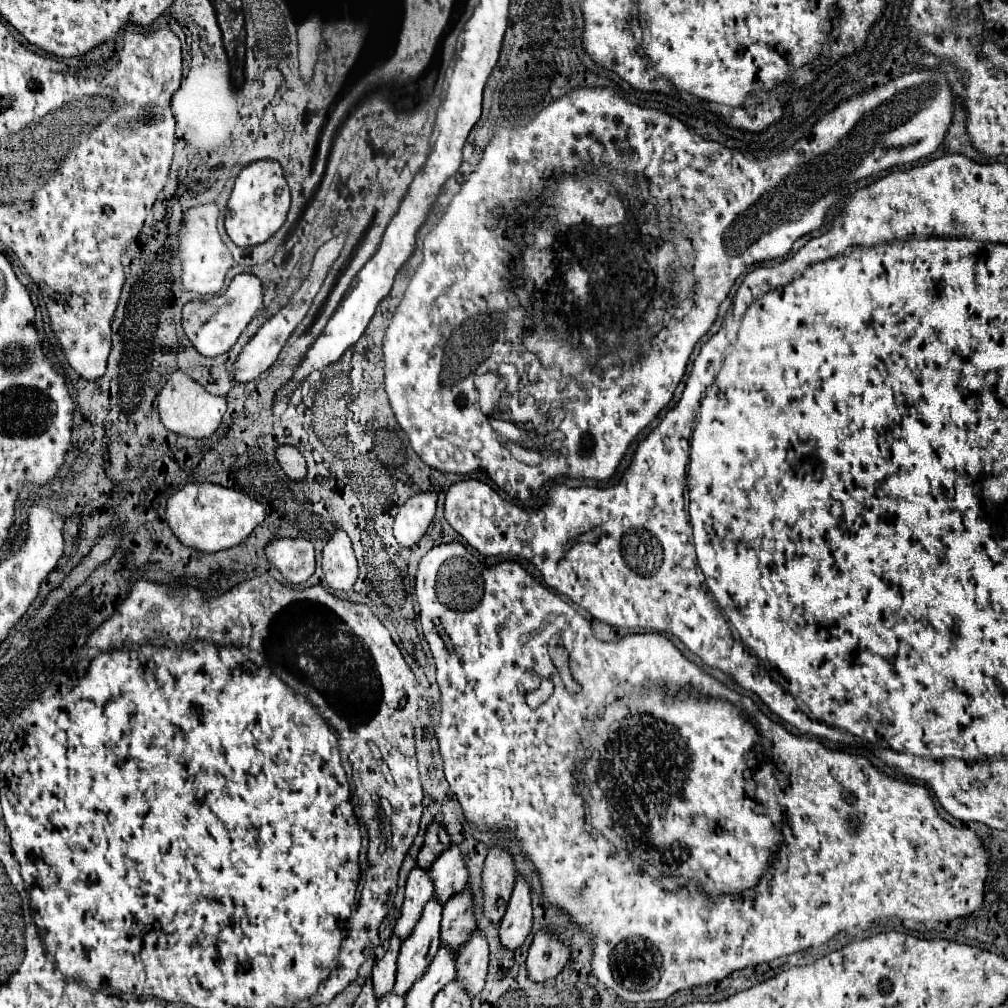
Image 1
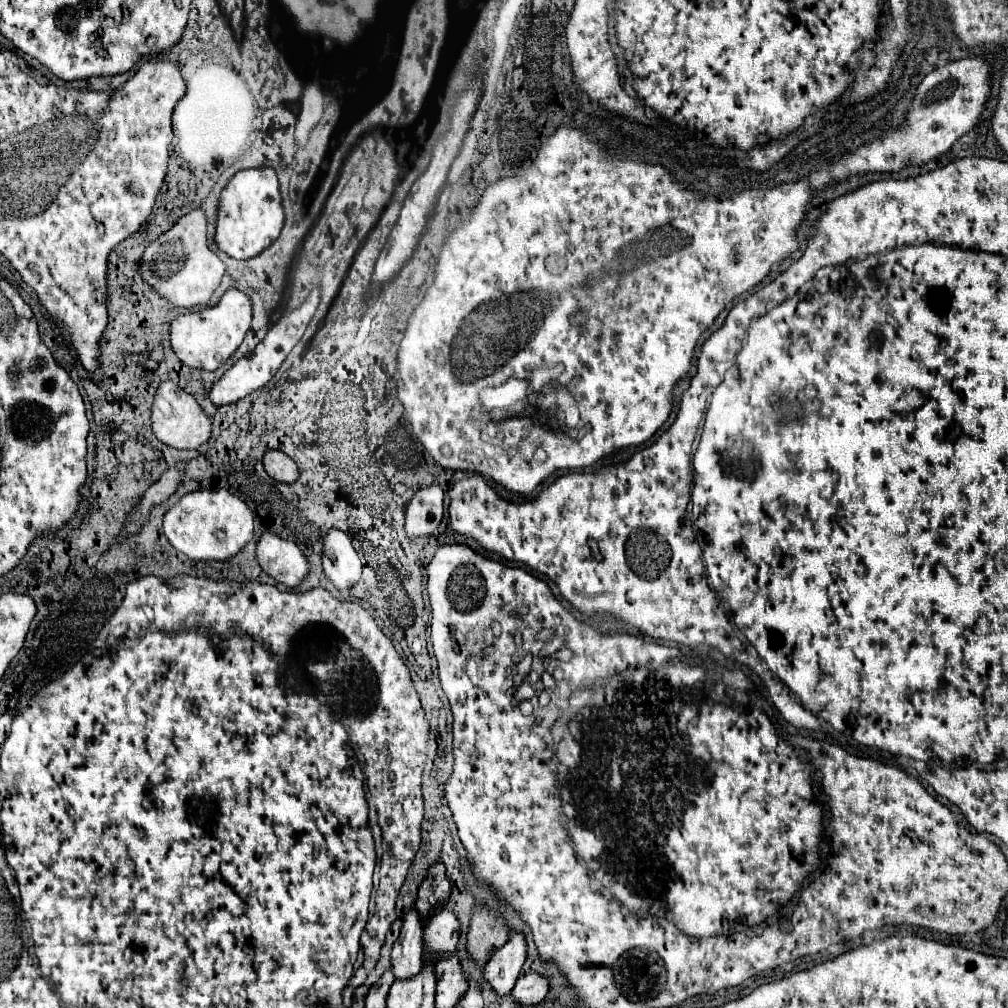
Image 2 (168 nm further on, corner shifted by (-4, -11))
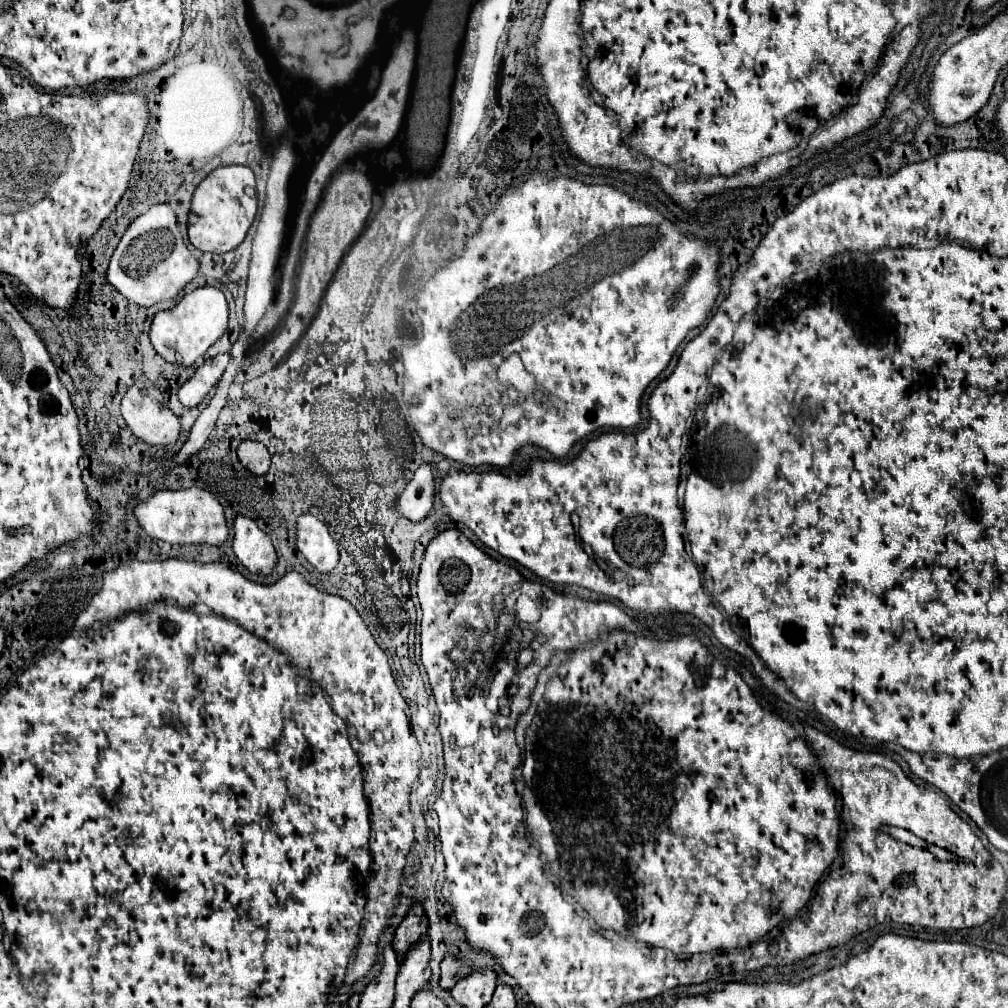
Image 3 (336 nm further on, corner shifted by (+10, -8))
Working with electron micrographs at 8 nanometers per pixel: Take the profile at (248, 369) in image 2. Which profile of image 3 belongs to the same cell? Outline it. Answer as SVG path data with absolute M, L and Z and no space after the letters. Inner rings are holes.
M222 353L222 355L216 355L208 361L204 361L204 365L200 365L196 369L194 377L180 387L180 391L178 391L180 403L184 407L196 407L210 393L210 389L216 387L216 383L220 381L220 377L226 371L230 359L232 359L230 353Z

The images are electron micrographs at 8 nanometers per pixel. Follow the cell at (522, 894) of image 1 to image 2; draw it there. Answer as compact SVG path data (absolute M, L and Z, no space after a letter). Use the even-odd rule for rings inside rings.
M512 934L510 940L492 954L490 962L484 966L484 980L496 992L496 996L508 994L526 962L526 942L522 934Z

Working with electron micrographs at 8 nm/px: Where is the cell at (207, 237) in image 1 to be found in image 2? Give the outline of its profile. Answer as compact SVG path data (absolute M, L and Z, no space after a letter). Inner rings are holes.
M202 210L184 214L168 232L152 240L146 246L138 266L140 276L146 280L146 284L150 284L150 288L154 288L170 304L184 308L208 304L212 292L226 272L224 262L206 244L206 216Z

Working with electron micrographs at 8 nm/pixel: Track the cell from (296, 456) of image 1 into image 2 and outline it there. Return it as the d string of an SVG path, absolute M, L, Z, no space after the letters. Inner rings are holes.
M268 450L262 458L264 470L278 482L292 484L298 478L298 468L290 456L286 456L280 450Z

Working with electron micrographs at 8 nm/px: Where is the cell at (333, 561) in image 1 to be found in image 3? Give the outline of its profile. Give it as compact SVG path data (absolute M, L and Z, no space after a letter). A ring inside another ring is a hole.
M306 513L298 519L298 551L316 567L318 573L332 573L340 561L338 547L328 533L328 527Z

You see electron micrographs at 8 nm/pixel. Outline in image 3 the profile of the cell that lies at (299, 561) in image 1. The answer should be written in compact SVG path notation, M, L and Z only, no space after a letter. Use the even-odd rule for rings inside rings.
M238 515L234 519L234 541L232 549L238 561L250 571L258 575L270 575L276 569L278 555L270 541L270 537L260 531L260 527L248 519Z

